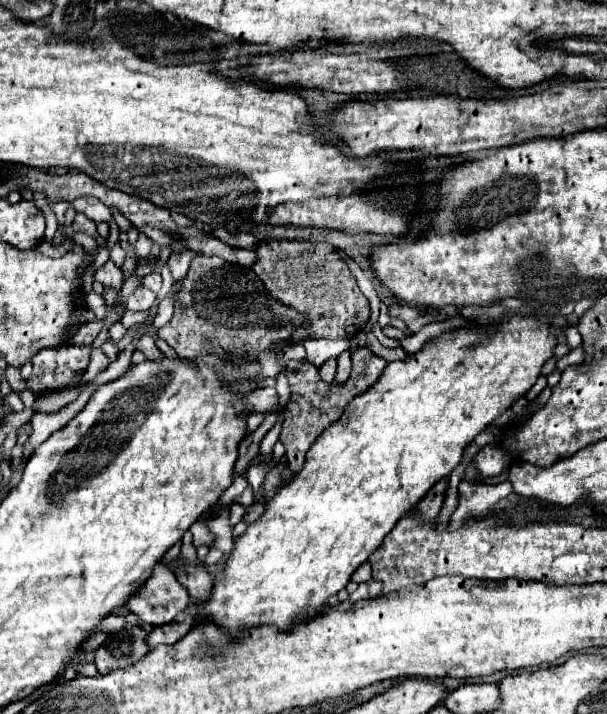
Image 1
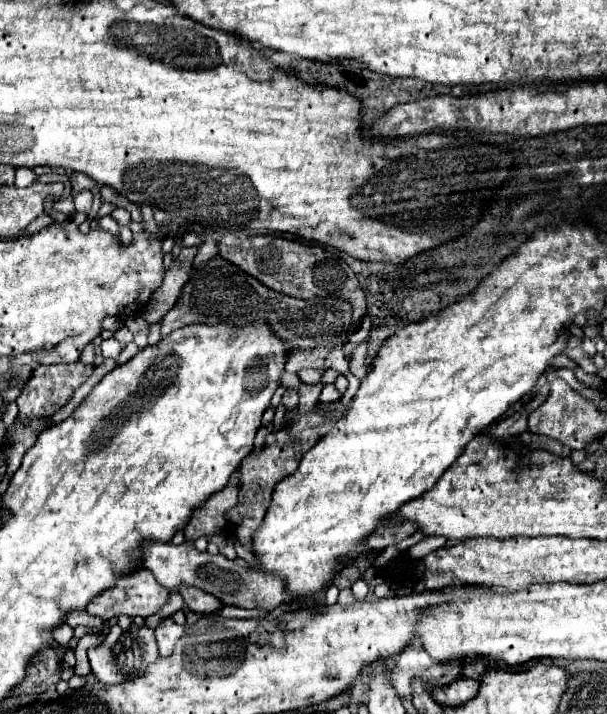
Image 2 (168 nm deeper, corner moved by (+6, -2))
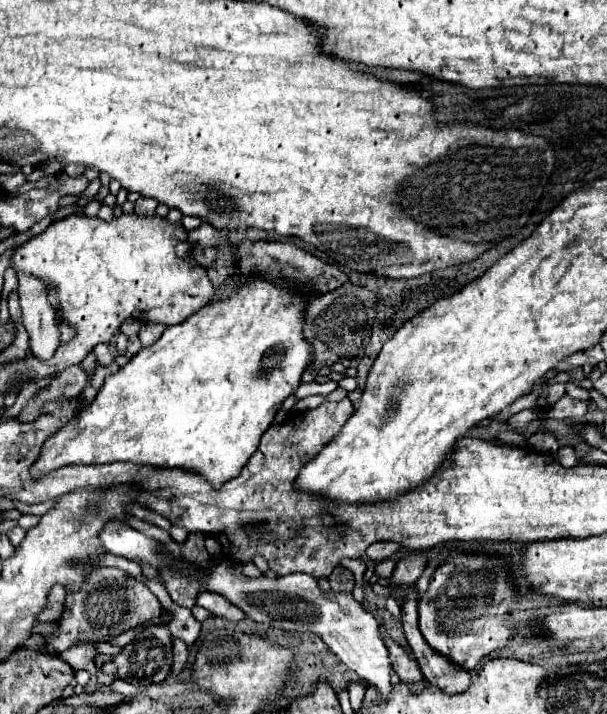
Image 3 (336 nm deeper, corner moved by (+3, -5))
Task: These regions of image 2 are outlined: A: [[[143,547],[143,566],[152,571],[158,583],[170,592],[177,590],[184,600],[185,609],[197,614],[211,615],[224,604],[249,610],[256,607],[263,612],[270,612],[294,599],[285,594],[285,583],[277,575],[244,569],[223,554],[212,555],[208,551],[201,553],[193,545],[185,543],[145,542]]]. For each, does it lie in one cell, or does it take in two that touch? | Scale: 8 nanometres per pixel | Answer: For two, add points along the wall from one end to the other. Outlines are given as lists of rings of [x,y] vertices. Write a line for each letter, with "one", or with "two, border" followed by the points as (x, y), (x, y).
A: two, border (177, 589), (181, 584), (190, 584), (210, 592), (223, 604)

